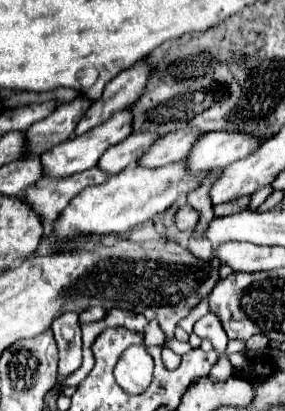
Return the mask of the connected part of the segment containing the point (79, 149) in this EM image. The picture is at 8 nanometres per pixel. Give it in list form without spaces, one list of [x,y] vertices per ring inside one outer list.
[[[120,109],[116,111],[110,121],[104,121],[102,125],[86,131],[84,135],[78,135],[78,137],[70,137],[66,141],[62,141],[60,145],[48,149],[46,153],[42,153],[42,165],[44,165],[44,171],[46,175],[52,175],[52,177],[64,177],[64,175],[72,175],[72,173],[78,173],[78,171],[84,171],[84,169],[90,169],[90,167],[96,167],[98,165],[98,159],[102,157],[102,153],[124,141],[126,137],[130,137],[134,131],[134,125],[132,125],[132,111],[130,109]]]

